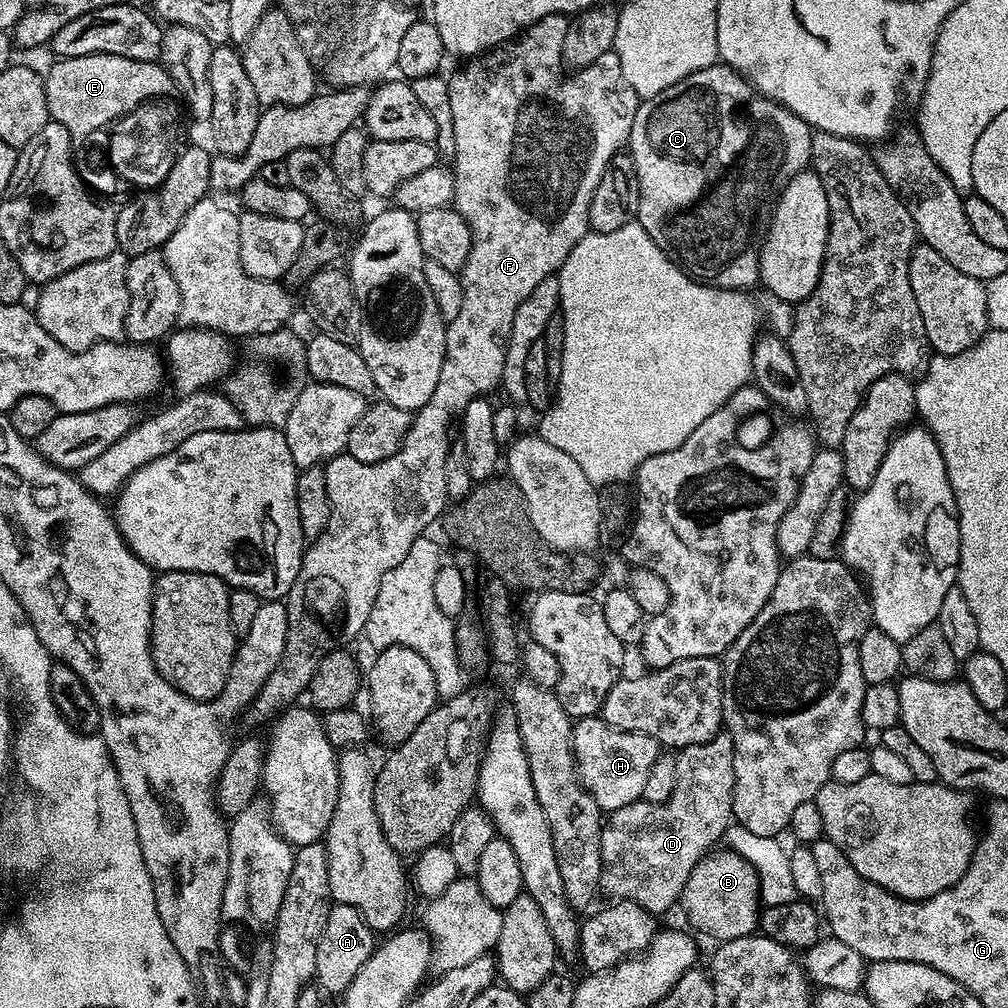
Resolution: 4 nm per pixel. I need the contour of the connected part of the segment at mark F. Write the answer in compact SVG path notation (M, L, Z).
M547 16L538 22L534 22L530 27L523 29L519 34L503 44L497 44L495 48L489 48L487 52L480 53L479 56L469 59L468 64L461 72L456 72L448 80L450 90L450 110L454 113L454 146L456 147L456 159L454 161L454 175L456 177L456 198L454 207L456 211L466 218L466 222L472 231L472 245L470 254L466 258L464 267L460 269L458 275L462 286L462 306L453 320L446 324L446 354L442 362L442 374L438 374L438 386L434 386L434 394L430 394L430 402L426 406L416 409L412 417L412 426L402 446L390 458L382 462L367 464L358 462L358 458L341 454L333 456L331 460L323 465L326 474L326 494L330 494L330 522L326 530L317 540L311 541L305 547L304 557L298 570L298 578L294 578L294 586L290 586L286 597L286 615L288 618L288 633L284 635L284 649L282 658L261 684L259 694L253 700L250 708L255 714L264 718L266 716L275 717L287 706L293 705L300 694L307 691L310 681L313 680L314 670L320 665L320 660L326 658L335 648L347 645L347 640L359 637L366 626L366 618L370 618L370 610L374 610L374 598L378 598L378 586L382 586L382 578L402 558L406 558L406 553L410 551L410 546L419 536L425 535L429 531L428 527L432 523L439 521L446 511L449 503L448 491L446 490L446 454L450 447L450 441L454 436L454 421L463 413L465 406L472 400L478 400L489 395L488 391L492 387L501 383L503 372L503 359L506 357L507 342L510 338L511 327L514 326L514 314L518 311L518 306L530 297L534 288L538 286L544 278L557 275L560 268L566 262L570 250L578 246L578 242L590 231L588 226L588 215L590 214L590 202L594 198L594 190L602 178L602 174L607 170L608 165L616 159L618 153L627 145L628 135L634 126L636 110L640 106L641 97L637 96L635 90L624 81L624 75L620 69L620 63L615 51L602 54L598 62L594 62L589 68L581 68L573 71L572 76L564 80L566 73L564 62L564 39L568 29L569 17Z

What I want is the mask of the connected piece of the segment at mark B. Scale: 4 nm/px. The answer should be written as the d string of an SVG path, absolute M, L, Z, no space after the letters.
M731 850L724 852L713 851L704 859L699 860L686 882L678 901L679 907L684 907L684 916L700 932L705 932L708 936L713 936L716 942L751 936L757 931L760 923L762 905L760 903L760 880L747 862Z

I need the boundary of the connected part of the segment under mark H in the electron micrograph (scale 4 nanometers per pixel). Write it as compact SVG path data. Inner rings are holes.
M599 715L581 716L572 729L572 753L576 756L576 769L584 788L592 795L594 802L598 802L601 810L611 814L643 797L646 778L650 778L650 766L654 766L656 759L661 756L662 746L641 732L619 732L600 719Z

